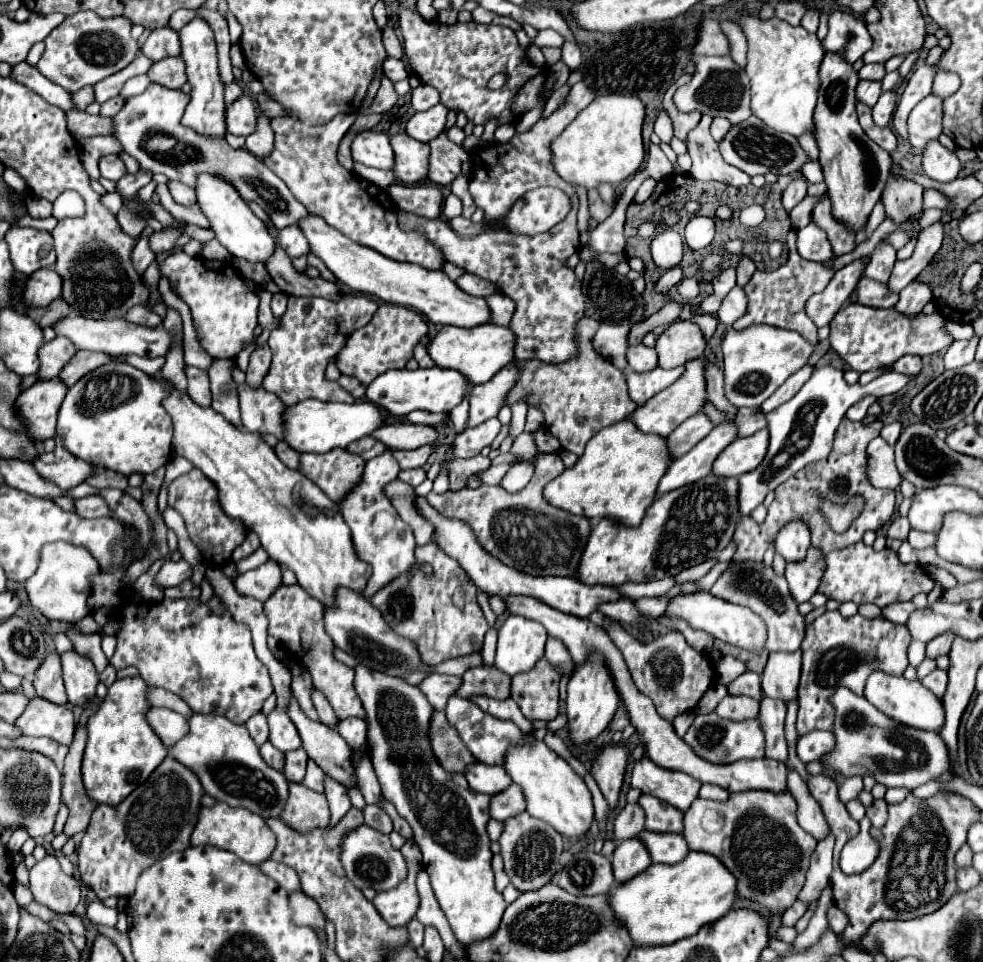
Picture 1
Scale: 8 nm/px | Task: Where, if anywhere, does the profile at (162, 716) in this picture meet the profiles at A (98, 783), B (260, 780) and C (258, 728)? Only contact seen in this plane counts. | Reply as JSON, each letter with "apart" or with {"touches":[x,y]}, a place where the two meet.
{"A":{"touches":[154,730]},"B":{"touches":[183,736]},"C":"apart"}

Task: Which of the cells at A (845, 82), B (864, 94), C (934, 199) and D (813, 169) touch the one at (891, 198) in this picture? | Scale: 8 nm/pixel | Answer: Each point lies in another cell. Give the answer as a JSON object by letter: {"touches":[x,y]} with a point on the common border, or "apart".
{"A":{"touches":[884,187]},"B":"apart","C":{"touches":[921,199]},"D":"apart"}

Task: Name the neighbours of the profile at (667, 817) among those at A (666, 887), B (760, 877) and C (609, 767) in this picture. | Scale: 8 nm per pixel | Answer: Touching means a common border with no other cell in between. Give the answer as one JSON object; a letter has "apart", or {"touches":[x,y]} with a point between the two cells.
{"A":"apart","B":{"touches":[683,822]},"C":"apart"}

